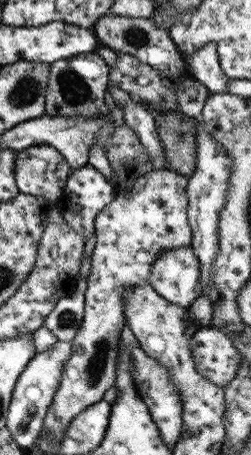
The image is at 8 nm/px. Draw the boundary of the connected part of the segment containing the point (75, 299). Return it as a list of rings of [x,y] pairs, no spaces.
[[[80,276],[72,293],[55,303],[55,309],[46,319],[45,325],[55,332],[59,341],[71,342],[81,328],[85,312],[85,289],[87,278]]]

